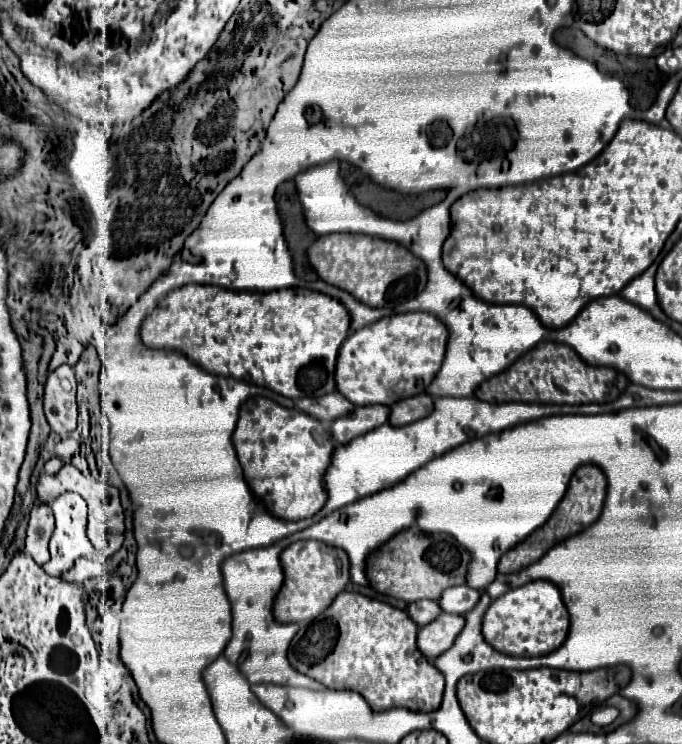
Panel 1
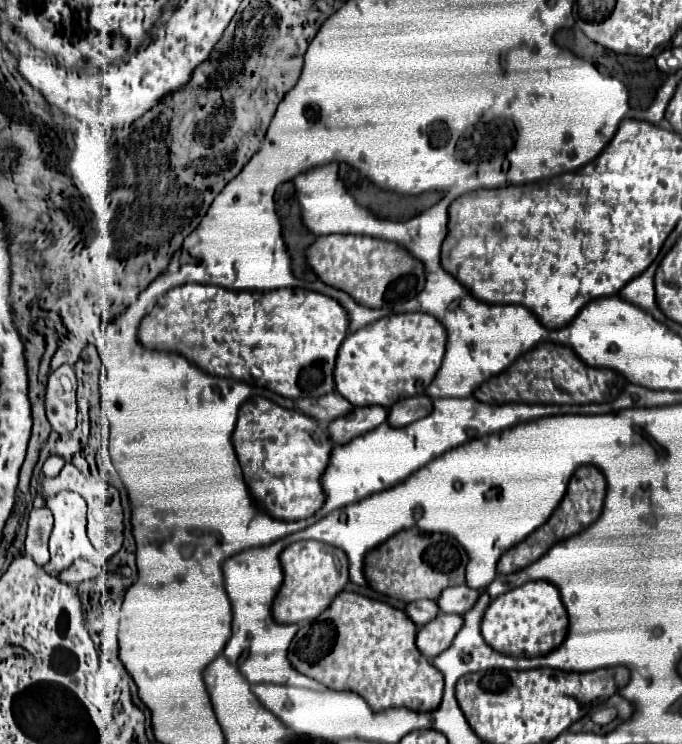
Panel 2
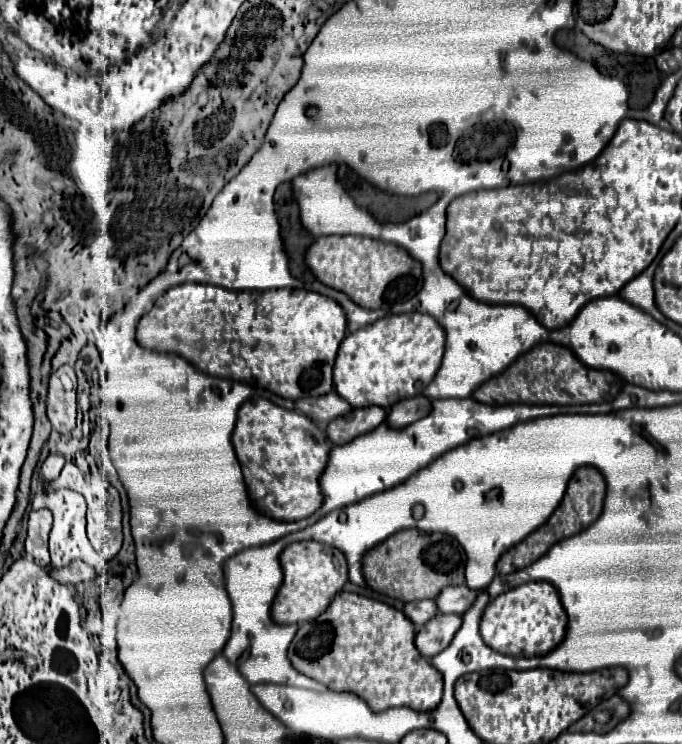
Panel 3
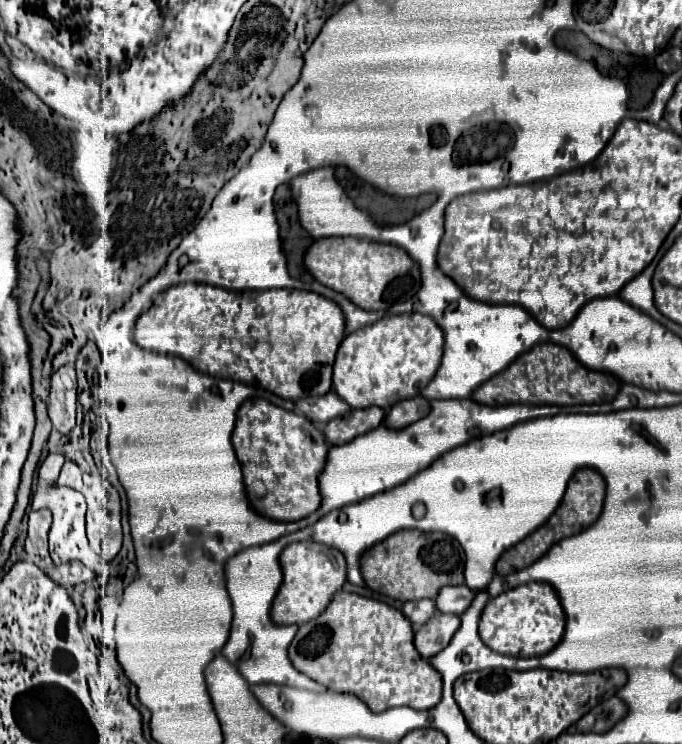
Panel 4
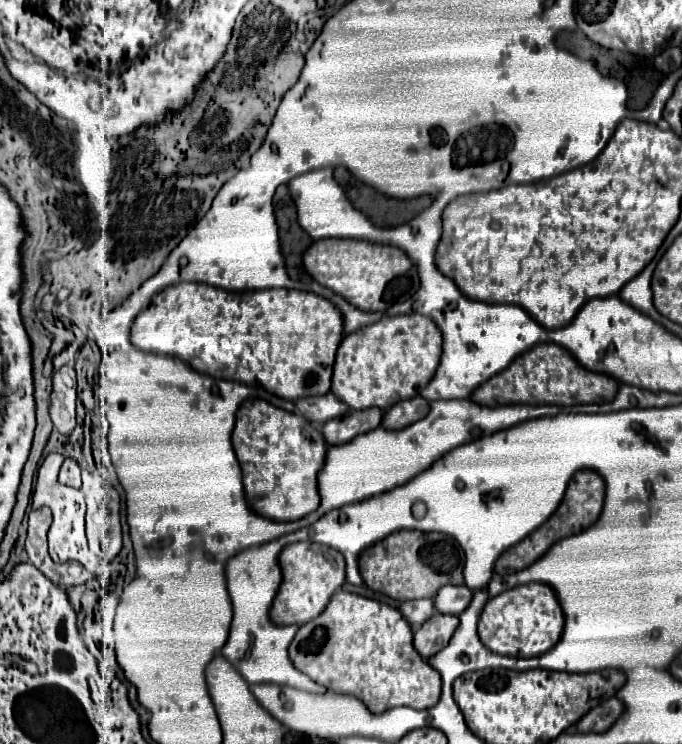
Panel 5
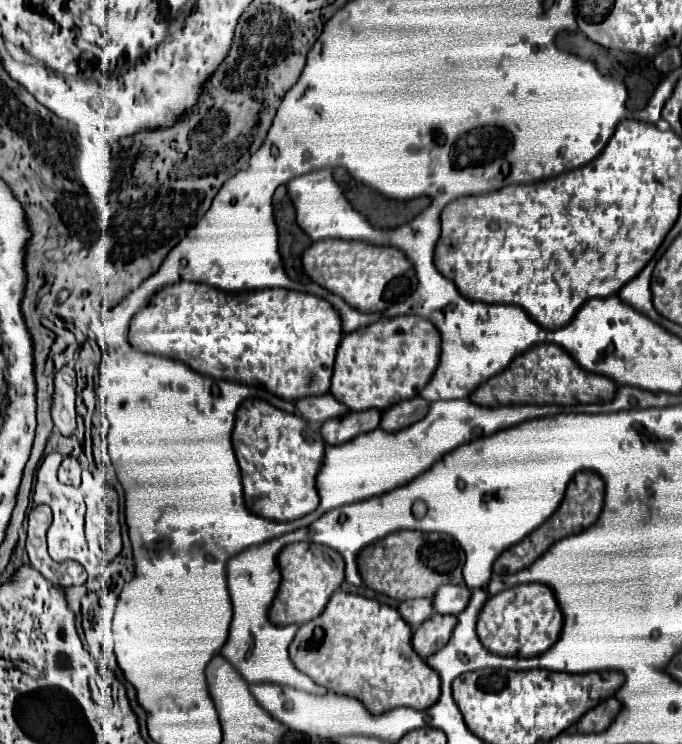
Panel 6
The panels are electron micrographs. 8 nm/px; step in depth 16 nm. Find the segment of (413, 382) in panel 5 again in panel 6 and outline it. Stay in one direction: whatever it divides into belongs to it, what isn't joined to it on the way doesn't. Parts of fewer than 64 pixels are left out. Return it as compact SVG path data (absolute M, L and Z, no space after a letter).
M420 316L380 318L340 340L332 374L332 396L350 410L388 410L400 400L410 400L428 384L440 358L440 334Z

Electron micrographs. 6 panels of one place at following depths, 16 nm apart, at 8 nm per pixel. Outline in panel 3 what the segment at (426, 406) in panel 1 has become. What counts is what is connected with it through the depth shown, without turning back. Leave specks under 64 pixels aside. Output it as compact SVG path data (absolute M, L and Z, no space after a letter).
M414 396L408 400L400 400L390 408L390 414L386 416L386 426L390 428L404 428L424 416L432 410L432 402L426 396Z

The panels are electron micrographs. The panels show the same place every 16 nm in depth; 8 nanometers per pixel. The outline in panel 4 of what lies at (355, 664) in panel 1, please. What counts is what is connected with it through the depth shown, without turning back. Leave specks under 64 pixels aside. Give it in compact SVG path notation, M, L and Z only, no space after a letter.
M340 590L332 596L328 608L316 620L310 620L298 628L298 634L288 648L288 656L302 674L330 690L358 696L372 712L384 712L394 706L410 706L414 710L434 708L442 696L442 678L428 664L428 660L418 654L412 642L412 626L400 610L372 598Z

